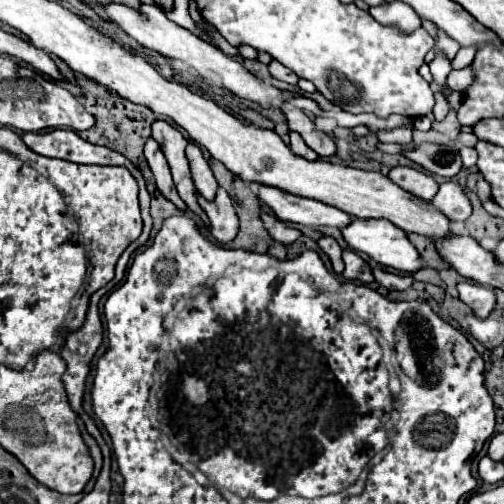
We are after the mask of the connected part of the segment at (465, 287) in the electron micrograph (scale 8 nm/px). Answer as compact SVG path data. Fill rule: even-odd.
M460 282L456 288L460 292L460 300L468 304L478 318L488 318L488 314L494 310L496 306L494 288L474 282Z

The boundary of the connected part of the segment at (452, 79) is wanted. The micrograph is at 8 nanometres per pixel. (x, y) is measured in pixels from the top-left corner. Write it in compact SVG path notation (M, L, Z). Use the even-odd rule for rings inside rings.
M464 68L464 70L454 70L454 72L450 72L450 76L448 76L448 80L446 80L446 84L452 88L452 90L464 90L464 88L468 88L470 84L472 84L472 68Z

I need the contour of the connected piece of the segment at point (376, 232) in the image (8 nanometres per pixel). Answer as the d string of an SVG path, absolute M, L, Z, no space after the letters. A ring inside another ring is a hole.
M354 218L346 228L342 228L342 236L352 250L368 254L378 264L384 264L384 266L390 266L390 268L396 268L396 270L404 270L408 274L414 274L414 272L424 268L424 262L422 262L418 250L414 248L414 244L408 240L406 232L398 230L398 226L394 226L390 220L360 220L360 218Z

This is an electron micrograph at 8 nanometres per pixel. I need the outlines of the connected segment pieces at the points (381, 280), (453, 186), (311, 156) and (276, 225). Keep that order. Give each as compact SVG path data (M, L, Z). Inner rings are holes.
M376 268L372 274L374 274L376 282L388 290L406 290L414 282L412 276L408 276L408 274L394 274L394 272L386 272L382 268Z
M444 182L444 184L440 184L440 190L432 198L432 204L440 212L444 212L448 218L452 218L452 224L458 230L458 234L462 232L464 220L472 214L472 204L470 204L468 196L464 194L462 186L456 184L456 182Z
M290 132L290 150L292 150L296 156L302 156L302 158L306 158L306 160L318 160L318 154L316 154L314 150L310 150L296 132Z
M262 212L262 222L266 224L270 236L280 242L280 244L292 244L294 240L298 240L302 236L302 232L298 228L292 228L288 224L284 224L282 220L278 220L274 214Z

